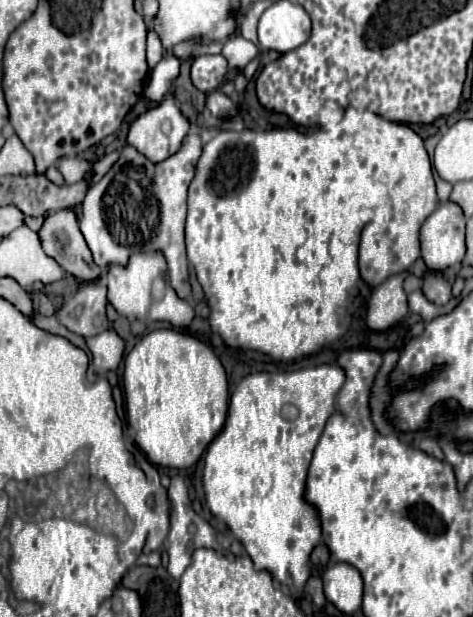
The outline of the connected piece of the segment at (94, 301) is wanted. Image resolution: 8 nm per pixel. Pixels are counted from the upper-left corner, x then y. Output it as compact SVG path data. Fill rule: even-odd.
M102 282L84 284L60 310L58 320L72 332L90 338L110 328L106 318L106 286ZM76 308L82 308L78 316L74 316Z

